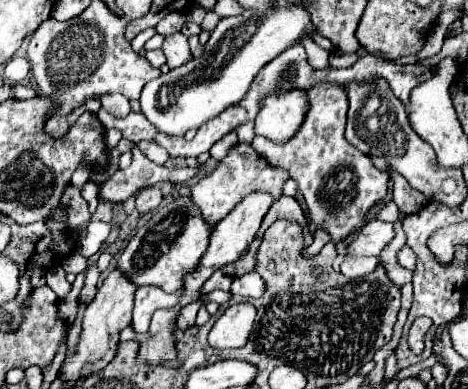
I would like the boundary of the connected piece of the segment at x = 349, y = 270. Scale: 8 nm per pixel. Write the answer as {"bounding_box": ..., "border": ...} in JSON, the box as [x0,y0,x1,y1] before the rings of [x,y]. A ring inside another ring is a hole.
{"bounding_box":[341,257,377,279],"border":[[[343,257],[341,263],[341,271],[343,275],[351,277],[351,279],[361,279],[365,275],[369,275],[375,267],[377,267],[377,259],[375,257]]]}

